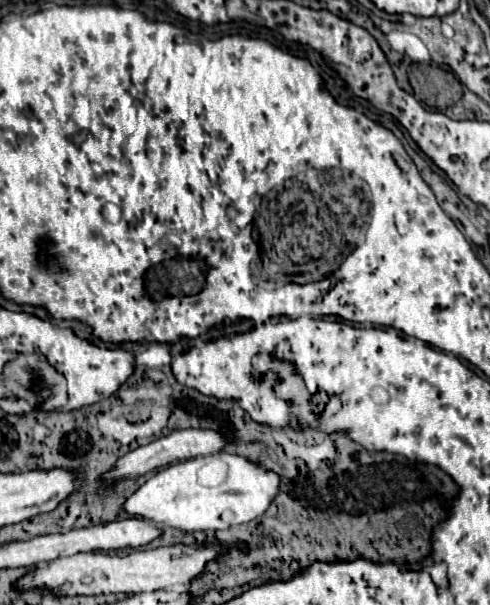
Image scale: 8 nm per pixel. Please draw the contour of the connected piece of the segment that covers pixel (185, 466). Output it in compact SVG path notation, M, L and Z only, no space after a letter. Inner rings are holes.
M231 453L215 455L215 459L225 461L227 475L219 485L203 485L199 481L201 465L207 459L195 457L181 461L177 465L169 465L167 469L157 471L151 479L147 479L123 505L123 509L131 517L147 517L161 525L171 525L181 531L207 531L207 529L227 529L241 523L249 523L261 517L271 501L279 493L281 477L275 471L263 469L259 463Z

